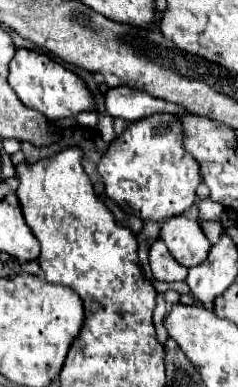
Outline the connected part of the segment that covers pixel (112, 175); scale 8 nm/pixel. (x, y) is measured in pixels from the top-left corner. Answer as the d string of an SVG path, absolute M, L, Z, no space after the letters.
M155 113L131 123L99 161L105 193L143 221L165 221L185 213L195 203L195 189L201 183L201 175L199 163L185 151L183 141L185 133L177 115Z

